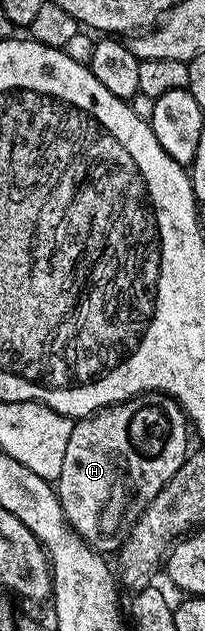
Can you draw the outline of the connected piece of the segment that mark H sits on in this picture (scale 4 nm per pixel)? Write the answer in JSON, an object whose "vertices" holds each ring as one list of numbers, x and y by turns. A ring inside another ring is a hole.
{"vertices":[[157,392,138,394,127,402,106,406,87,418,77,419,64,452,60,476,56,479,58,499,70,528,96,551,117,551,160,488,164,488,186,463,186,430,188,434,188,419,176,399]]}

